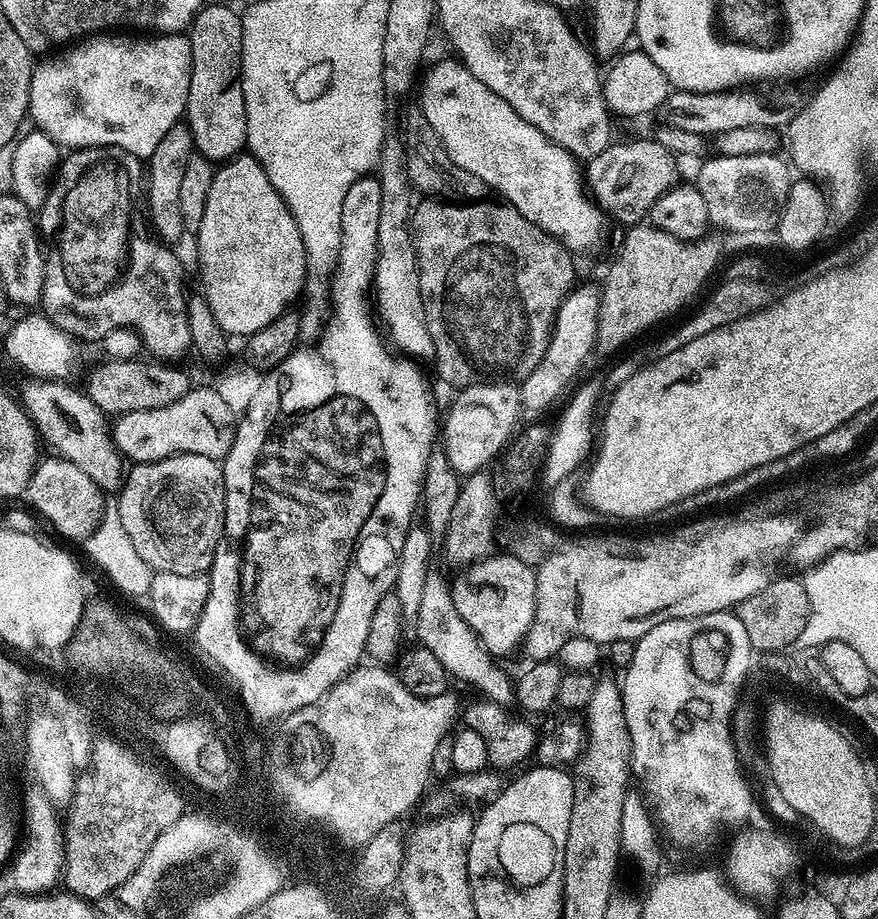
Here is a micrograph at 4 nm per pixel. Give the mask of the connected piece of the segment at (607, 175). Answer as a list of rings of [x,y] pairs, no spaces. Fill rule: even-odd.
[[[655,138],[628,140],[625,144],[613,142],[606,150],[602,150],[602,154],[587,161],[586,186],[591,197],[611,219],[613,216],[614,219],[621,220],[624,226],[639,225],[651,213],[654,202],[658,202],[658,198],[662,198],[662,194],[666,194],[671,188],[676,187],[681,179],[680,168],[676,164],[679,164],[677,157],[673,156],[670,150],[666,150],[666,146],[659,144]]]

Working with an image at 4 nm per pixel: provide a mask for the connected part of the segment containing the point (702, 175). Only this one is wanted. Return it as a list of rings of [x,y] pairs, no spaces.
[[[773,153],[749,154],[746,157],[714,156],[713,160],[703,161],[705,164],[697,170],[694,179],[694,187],[706,202],[709,225],[724,232],[771,233],[783,214],[784,203],[794,181],[789,161],[779,160],[779,155]]]

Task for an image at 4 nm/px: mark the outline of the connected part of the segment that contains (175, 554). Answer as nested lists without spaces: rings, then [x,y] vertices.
[[[179,453],[167,456],[164,460],[156,460],[152,464],[133,463],[127,469],[123,488],[118,492],[118,503],[122,514],[122,526],[126,526],[126,534],[130,534],[130,542],[134,542],[134,550],[142,554],[142,562],[146,562],[153,573],[165,572],[166,574],[198,575],[207,573],[212,566],[212,559],[216,556],[216,550],[222,543],[224,535],[224,469],[219,463],[202,454]]]

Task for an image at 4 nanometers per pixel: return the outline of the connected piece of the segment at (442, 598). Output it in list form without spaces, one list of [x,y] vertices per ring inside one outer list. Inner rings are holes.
[[[436,570],[429,571],[422,586],[422,598],[418,602],[414,623],[416,623],[416,636],[420,639],[417,641],[423,648],[430,650],[430,654],[437,656],[438,662],[446,666],[448,675],[453,681],[465,680],[466,683],[473,684],[486,699],[492,700],[488,702],[493,705],[508,706],[508,703],[510,705],[513,703],[513,677],[508,677],[498,665],[492,664],[496,663],[492,653],[486,650],[478,634],[474,634],[470,626],[466,626],[462,614],[458,614],[457,608],[454,607],[449,581],[447,579],[444,581]]]

